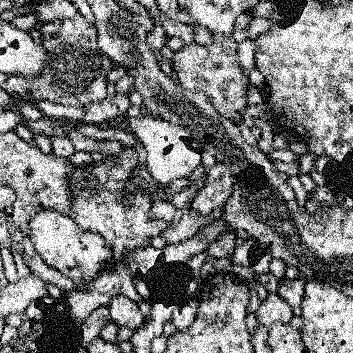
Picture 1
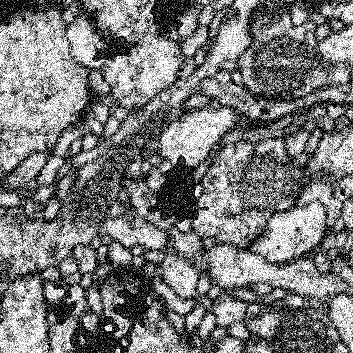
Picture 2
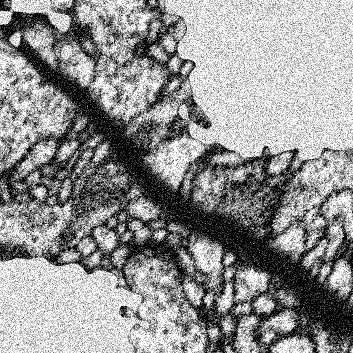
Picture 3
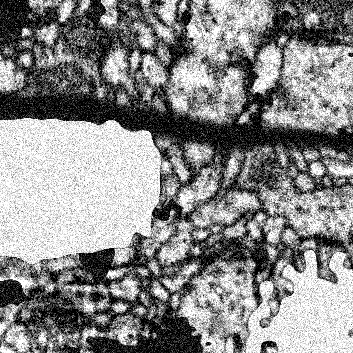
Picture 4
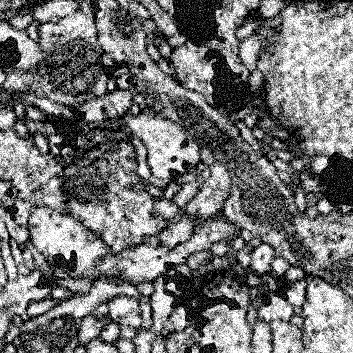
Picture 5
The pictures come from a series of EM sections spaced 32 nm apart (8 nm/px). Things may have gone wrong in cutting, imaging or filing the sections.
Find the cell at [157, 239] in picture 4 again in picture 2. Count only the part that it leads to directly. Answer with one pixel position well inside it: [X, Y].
[189, 244]

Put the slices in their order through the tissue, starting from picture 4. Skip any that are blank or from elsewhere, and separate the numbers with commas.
4, 2, 3, 5, 1

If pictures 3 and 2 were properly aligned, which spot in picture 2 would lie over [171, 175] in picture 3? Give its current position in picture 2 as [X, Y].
[194, 149]

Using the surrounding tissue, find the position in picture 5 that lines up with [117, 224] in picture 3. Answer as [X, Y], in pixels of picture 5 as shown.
[252, 244]

